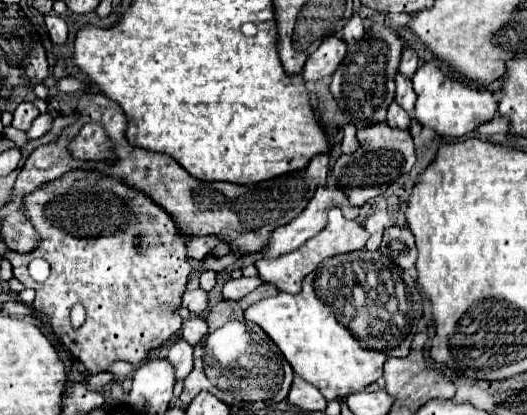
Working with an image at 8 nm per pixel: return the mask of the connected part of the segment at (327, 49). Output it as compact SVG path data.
M327 36L321 46L307 58L303 68L303 80L305 82L317 82L323 76L329 76L337 70L341 60L345 58L347 46L337 36Z

